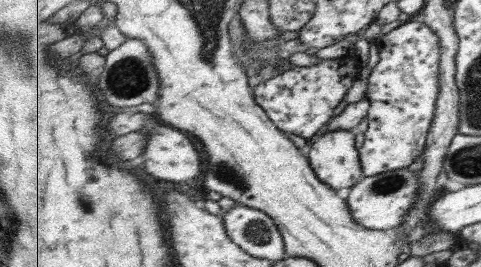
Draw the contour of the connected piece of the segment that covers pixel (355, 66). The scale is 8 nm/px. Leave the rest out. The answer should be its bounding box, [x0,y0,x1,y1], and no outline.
[254,56,361,139]

